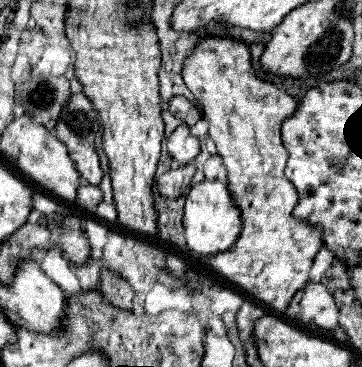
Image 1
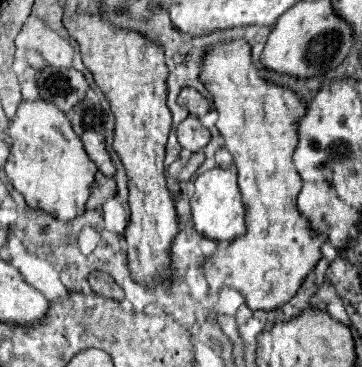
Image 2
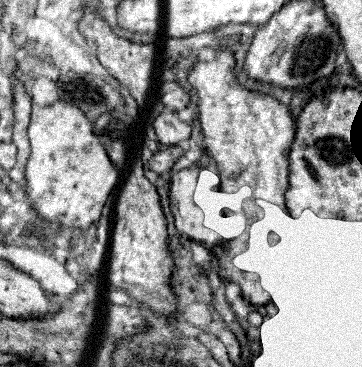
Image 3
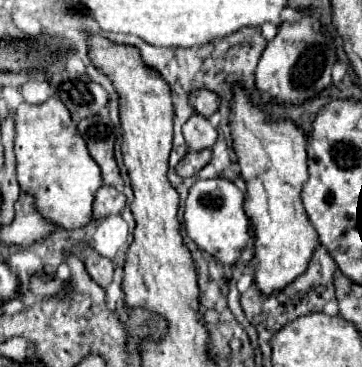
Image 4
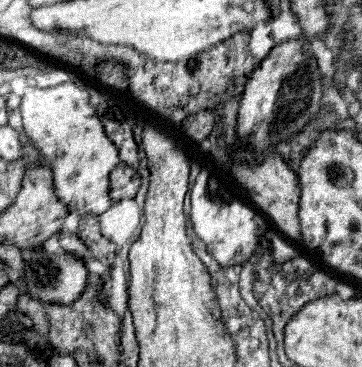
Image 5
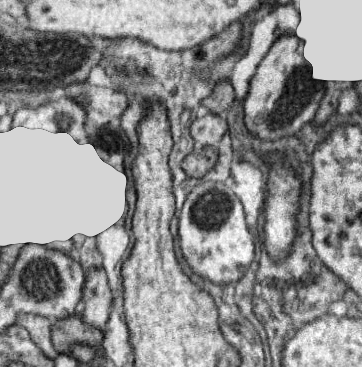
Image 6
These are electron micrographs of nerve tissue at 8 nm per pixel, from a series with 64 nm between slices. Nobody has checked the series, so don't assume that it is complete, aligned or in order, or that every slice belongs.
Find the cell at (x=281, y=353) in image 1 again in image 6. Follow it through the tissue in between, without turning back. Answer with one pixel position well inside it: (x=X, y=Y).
(x=346, y=355)

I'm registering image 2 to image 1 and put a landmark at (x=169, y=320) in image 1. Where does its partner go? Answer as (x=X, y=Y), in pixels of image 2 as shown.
(x=164, y=329)

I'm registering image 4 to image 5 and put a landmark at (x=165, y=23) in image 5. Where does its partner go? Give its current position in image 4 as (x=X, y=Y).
(x=169, y=17)

